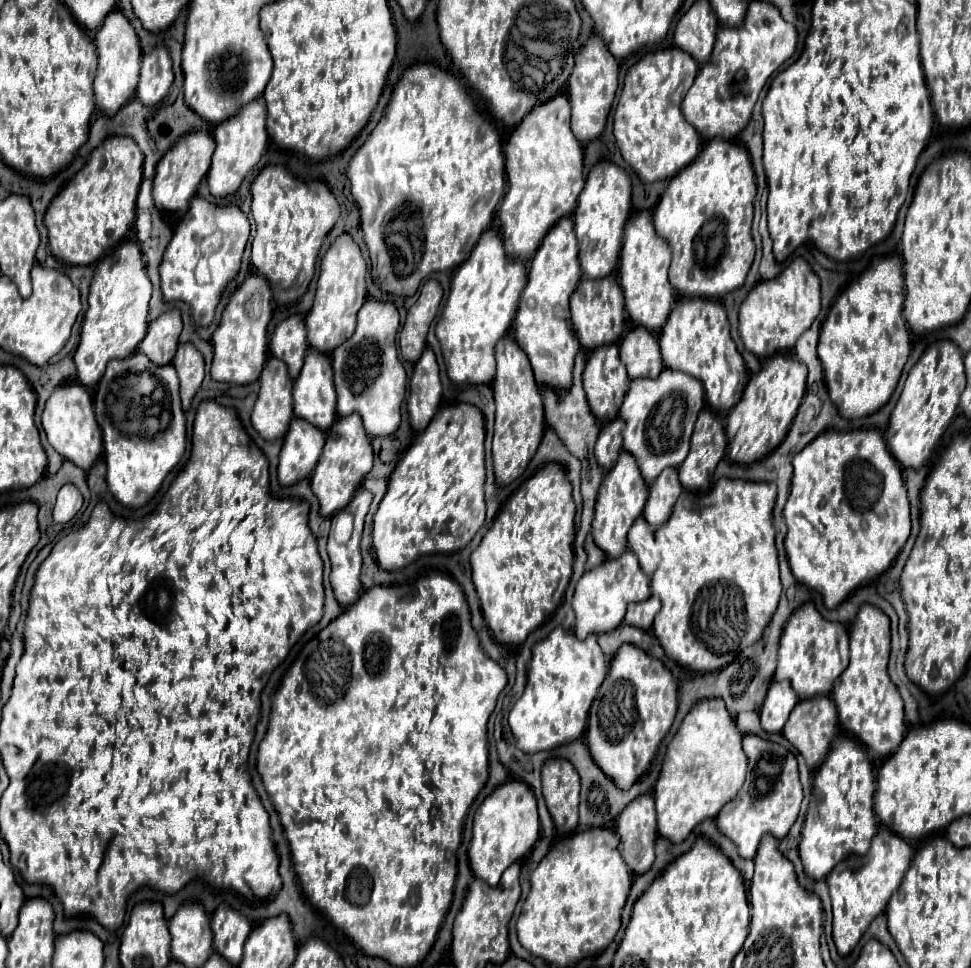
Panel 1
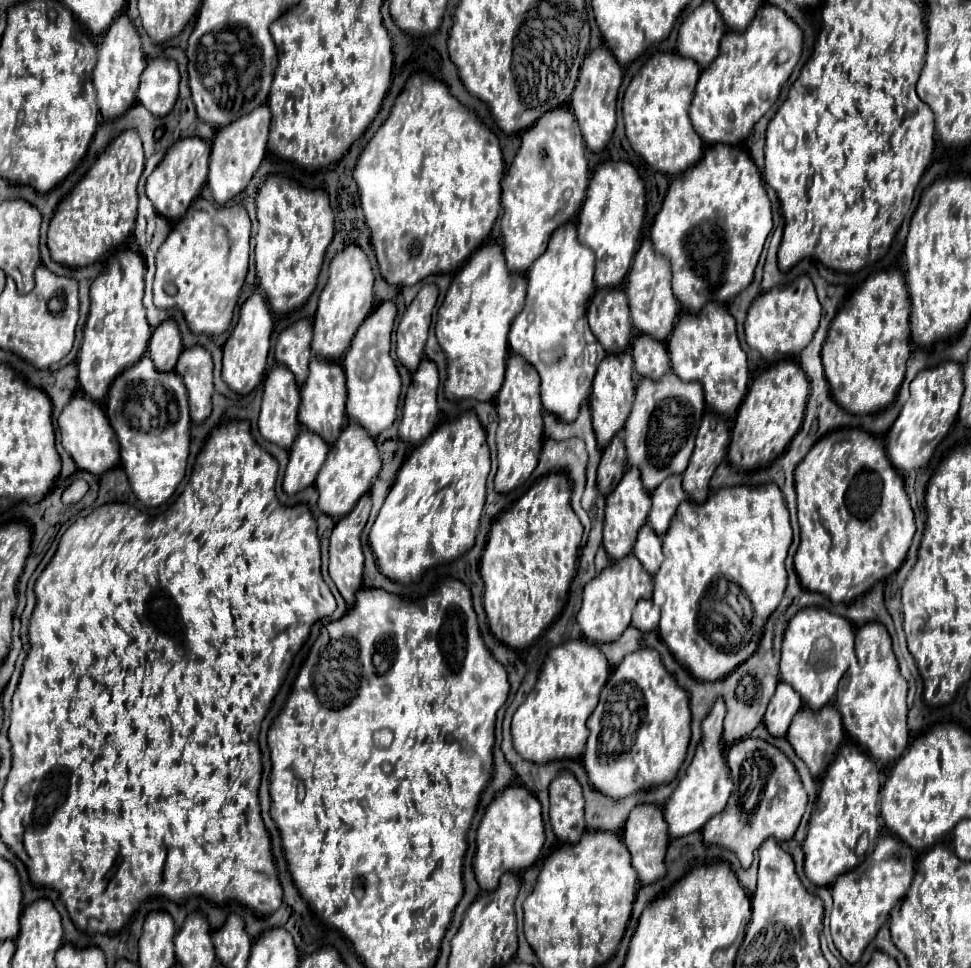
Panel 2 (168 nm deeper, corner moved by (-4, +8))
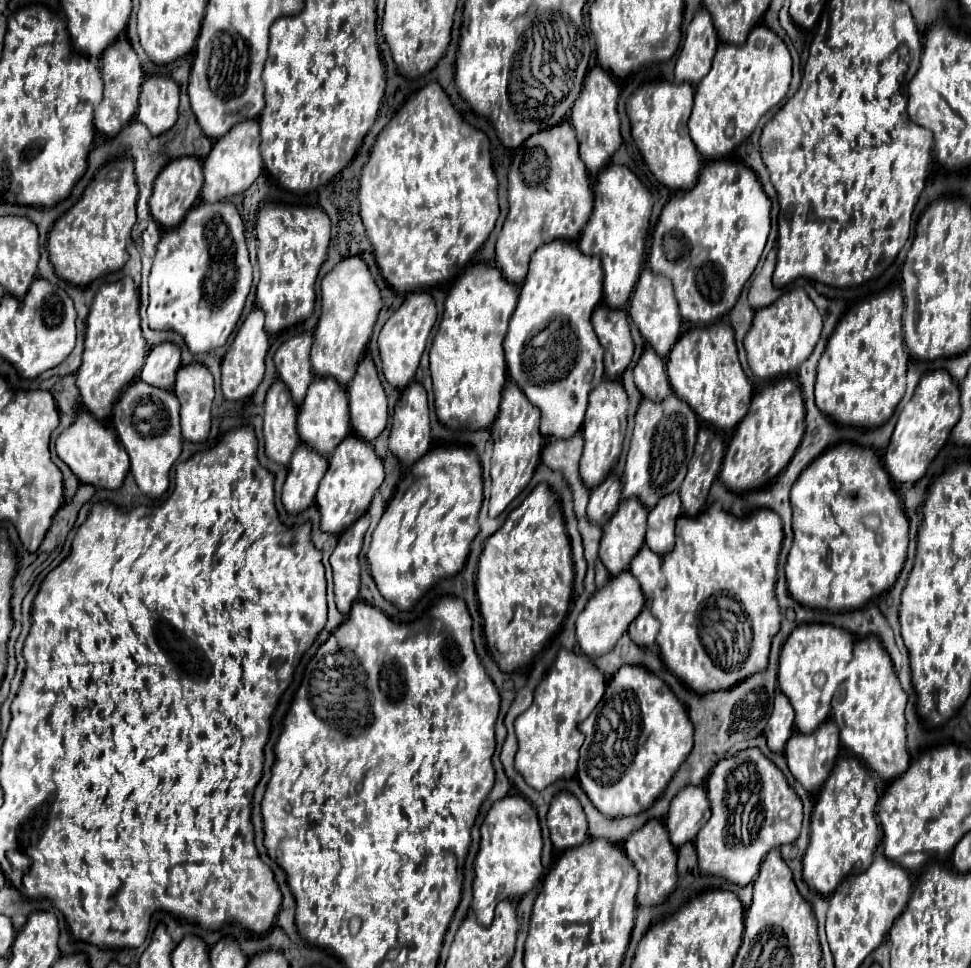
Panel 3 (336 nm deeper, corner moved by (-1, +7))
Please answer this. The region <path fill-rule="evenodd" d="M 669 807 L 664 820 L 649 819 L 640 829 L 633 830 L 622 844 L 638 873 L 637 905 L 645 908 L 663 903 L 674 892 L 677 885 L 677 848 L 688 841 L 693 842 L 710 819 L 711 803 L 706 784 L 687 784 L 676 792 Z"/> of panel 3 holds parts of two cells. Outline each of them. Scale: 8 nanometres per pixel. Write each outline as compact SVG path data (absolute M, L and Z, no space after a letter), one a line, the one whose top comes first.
M687 784L676 792L669 807L670 810L668 810L664 822L672 845L678 848L683 843L693 842L696 834L700 832L711 816L711 803L706 784Z
M649 819L625 838L622 848L638 873L637 905L651 908L663 903L677 885L677 848L670 842L664 820Z

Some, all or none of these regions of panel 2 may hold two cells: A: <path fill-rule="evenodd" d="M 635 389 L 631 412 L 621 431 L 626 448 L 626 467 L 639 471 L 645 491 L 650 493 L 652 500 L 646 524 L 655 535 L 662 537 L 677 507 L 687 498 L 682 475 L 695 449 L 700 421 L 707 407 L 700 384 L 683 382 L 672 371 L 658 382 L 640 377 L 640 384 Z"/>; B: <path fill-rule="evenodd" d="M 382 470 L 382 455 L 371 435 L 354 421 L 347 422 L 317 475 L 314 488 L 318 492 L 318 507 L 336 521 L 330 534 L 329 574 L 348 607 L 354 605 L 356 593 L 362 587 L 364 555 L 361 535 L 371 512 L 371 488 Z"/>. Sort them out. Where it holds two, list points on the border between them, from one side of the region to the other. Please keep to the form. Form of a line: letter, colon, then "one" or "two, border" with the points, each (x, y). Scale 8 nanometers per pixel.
A: two, border (681, 475), (669, 475), (650, 493)
B: two, border (368, 494), (363, 495), (350, 512), (336, 521)

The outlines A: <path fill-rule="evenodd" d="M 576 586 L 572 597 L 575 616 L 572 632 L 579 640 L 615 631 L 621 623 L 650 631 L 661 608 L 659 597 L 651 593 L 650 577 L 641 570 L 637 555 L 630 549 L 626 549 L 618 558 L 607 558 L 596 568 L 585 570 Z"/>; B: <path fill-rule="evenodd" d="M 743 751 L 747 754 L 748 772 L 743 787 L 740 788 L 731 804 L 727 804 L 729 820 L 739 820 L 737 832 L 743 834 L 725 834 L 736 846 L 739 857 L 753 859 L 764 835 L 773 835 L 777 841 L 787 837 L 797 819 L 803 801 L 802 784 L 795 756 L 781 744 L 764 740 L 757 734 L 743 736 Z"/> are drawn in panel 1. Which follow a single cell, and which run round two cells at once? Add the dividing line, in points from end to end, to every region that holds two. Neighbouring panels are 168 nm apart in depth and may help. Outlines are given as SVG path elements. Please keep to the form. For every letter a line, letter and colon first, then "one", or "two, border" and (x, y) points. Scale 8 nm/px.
A: two, border (651, 594), (643, 600), (633, 602), (625, 610), (624, 622)
B: one

